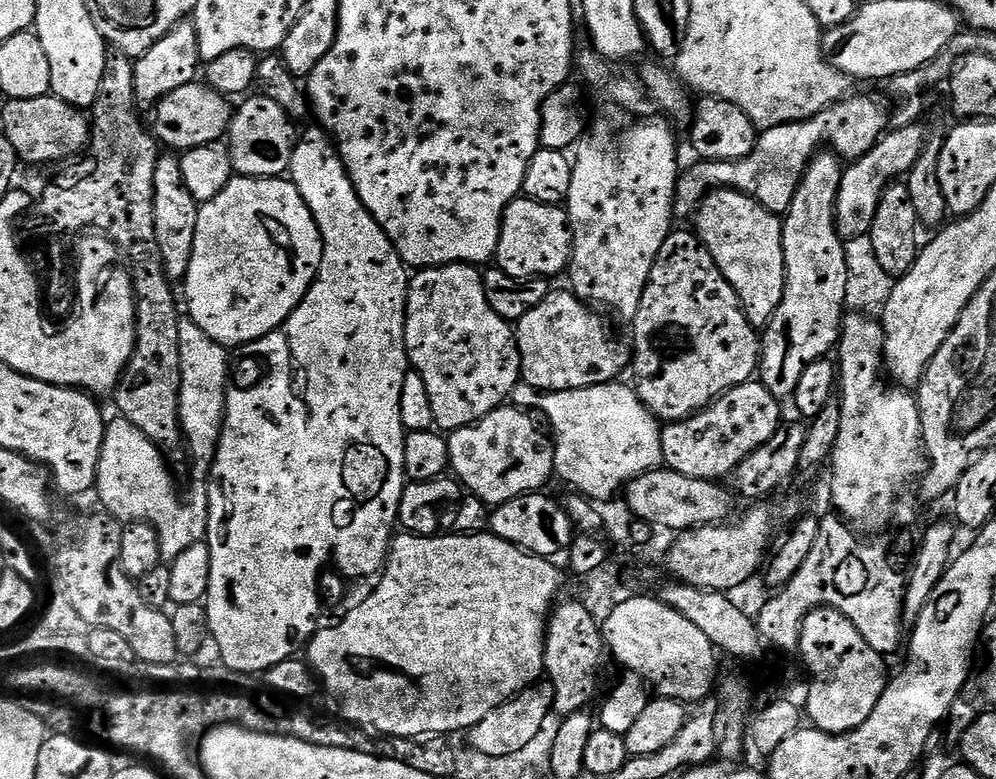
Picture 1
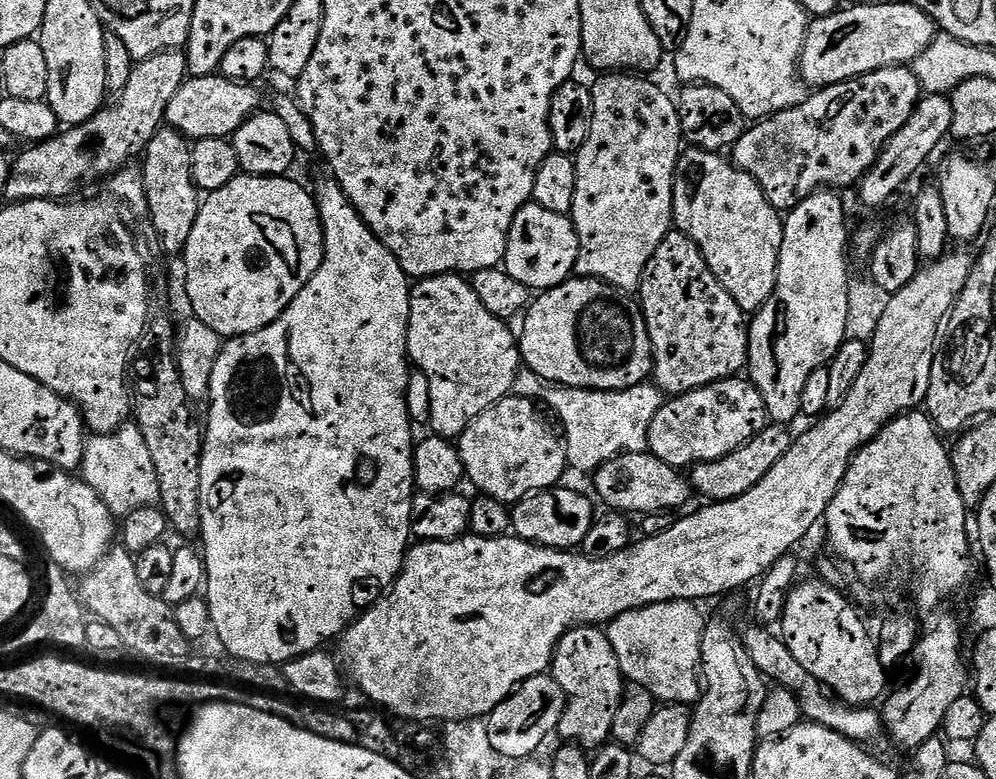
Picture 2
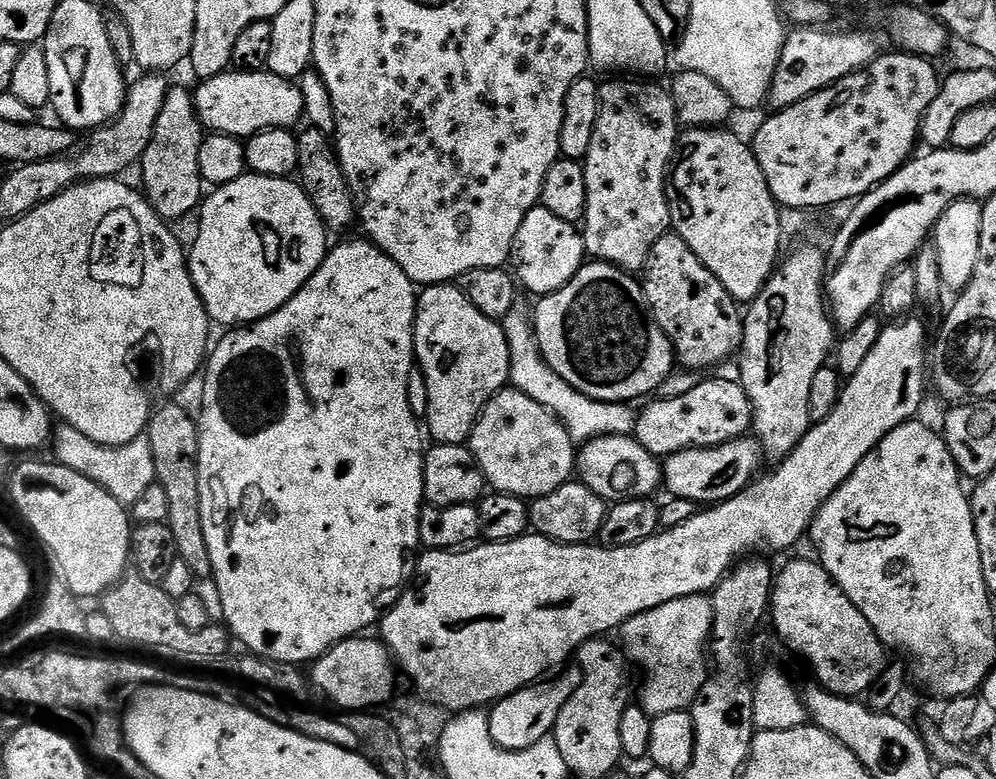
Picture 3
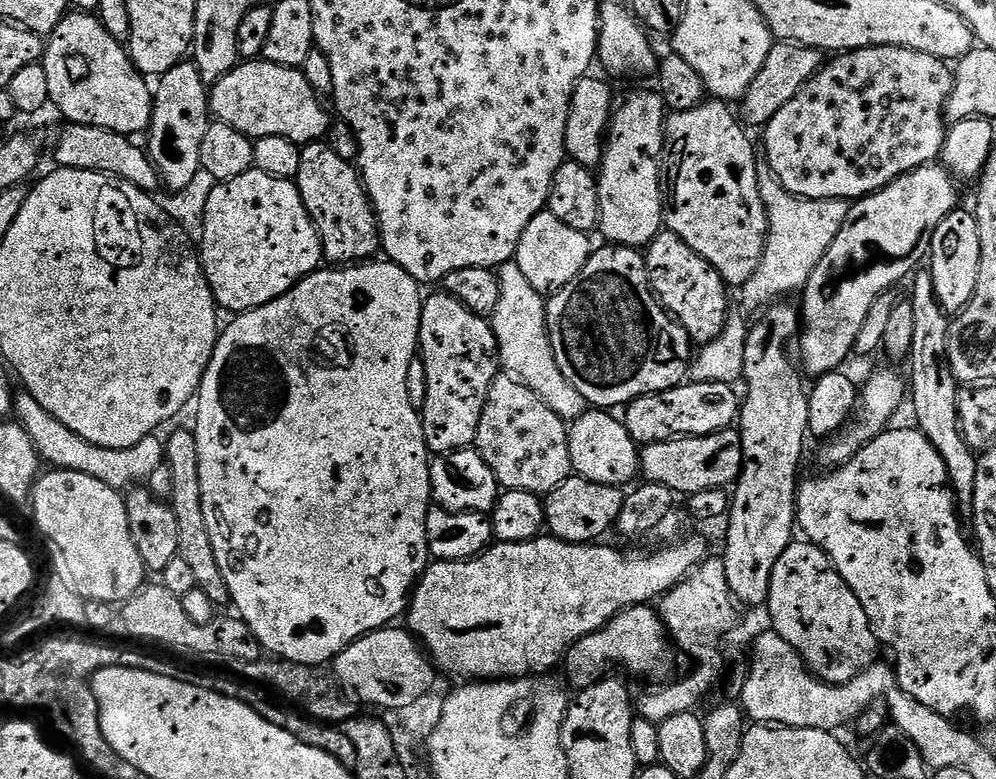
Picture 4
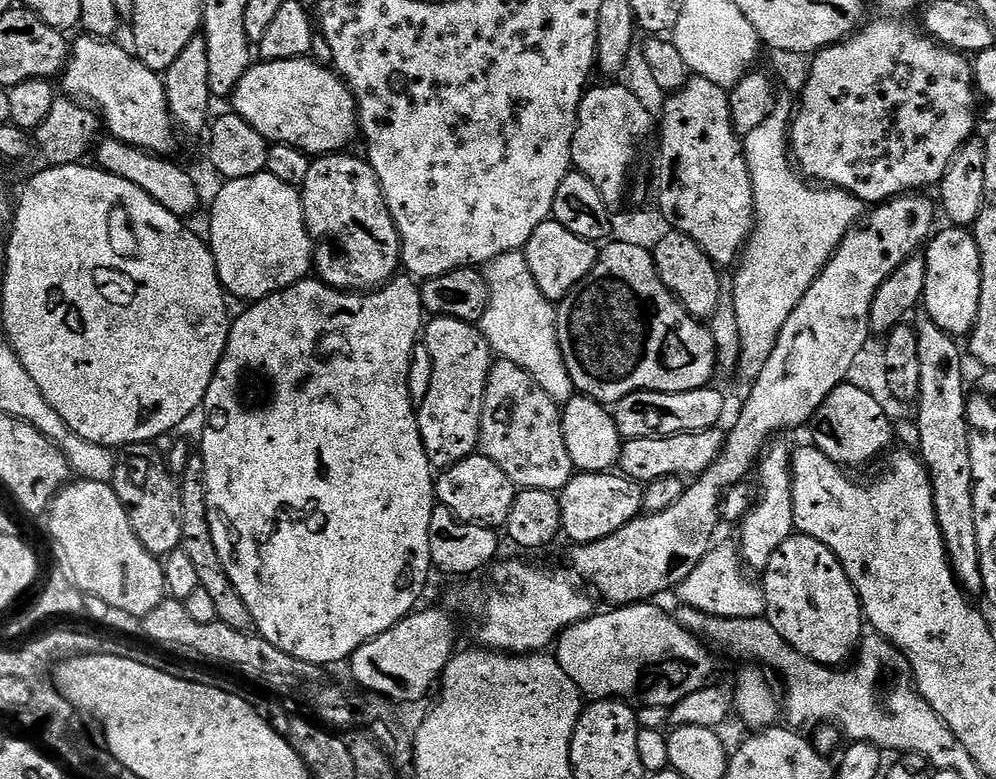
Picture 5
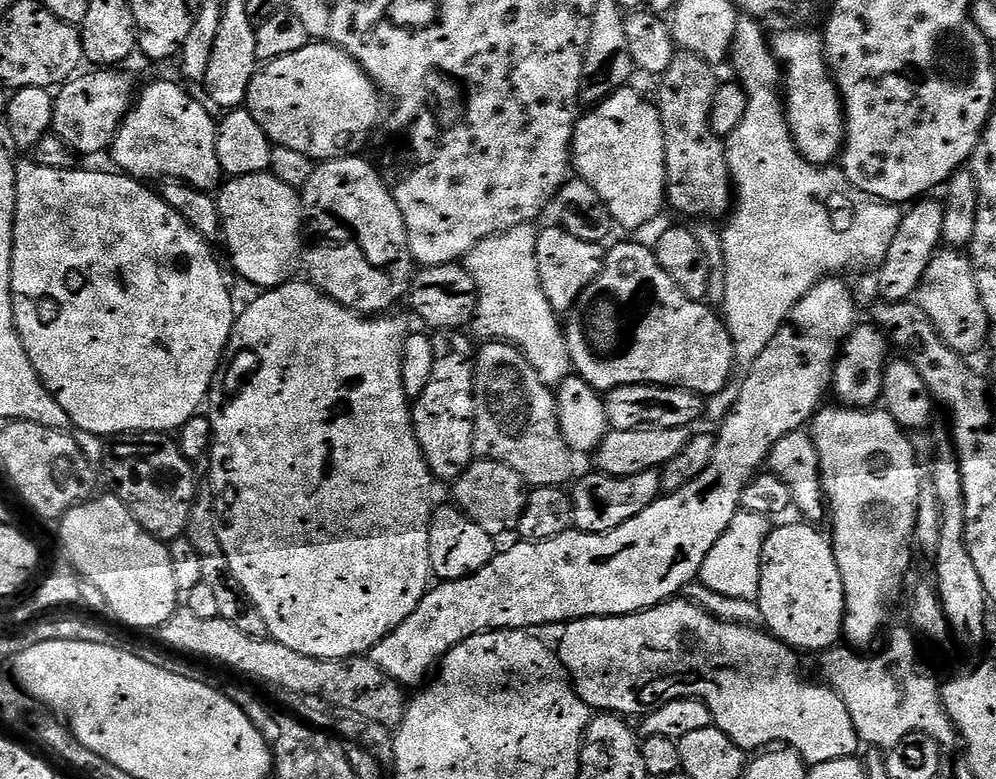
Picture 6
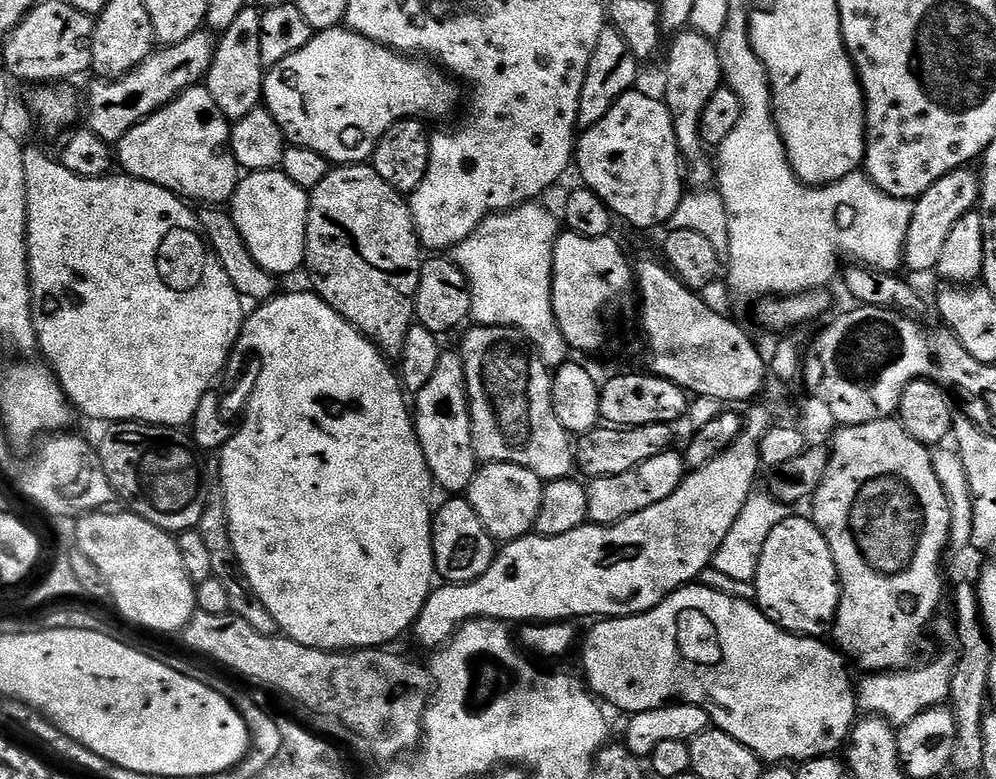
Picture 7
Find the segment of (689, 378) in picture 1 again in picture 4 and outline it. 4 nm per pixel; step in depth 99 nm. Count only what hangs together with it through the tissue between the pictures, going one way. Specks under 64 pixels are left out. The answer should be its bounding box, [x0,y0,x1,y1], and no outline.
[646,230,730,346]

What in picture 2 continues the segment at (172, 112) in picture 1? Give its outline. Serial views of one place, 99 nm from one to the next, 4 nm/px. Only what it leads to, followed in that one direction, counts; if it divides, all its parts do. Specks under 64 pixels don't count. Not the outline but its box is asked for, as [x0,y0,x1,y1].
[167,74,261,142]

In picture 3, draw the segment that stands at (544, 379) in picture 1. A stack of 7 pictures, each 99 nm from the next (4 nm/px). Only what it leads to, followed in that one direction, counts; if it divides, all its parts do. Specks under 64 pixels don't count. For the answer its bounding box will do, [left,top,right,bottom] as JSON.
[535,262,672,406]

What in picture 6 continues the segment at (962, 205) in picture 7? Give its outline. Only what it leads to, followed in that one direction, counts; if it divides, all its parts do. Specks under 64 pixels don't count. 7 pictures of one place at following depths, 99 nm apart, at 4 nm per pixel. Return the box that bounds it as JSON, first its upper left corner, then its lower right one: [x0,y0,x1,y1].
[878,198,944,302]

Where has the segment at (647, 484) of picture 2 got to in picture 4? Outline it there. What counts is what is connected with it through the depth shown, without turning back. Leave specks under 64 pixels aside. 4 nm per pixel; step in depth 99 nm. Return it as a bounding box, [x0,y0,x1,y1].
[568,410,640,488]

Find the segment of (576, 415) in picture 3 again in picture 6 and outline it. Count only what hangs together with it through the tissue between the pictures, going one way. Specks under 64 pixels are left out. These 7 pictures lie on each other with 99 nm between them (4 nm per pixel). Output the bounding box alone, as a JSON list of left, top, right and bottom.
[466,227,574,386]

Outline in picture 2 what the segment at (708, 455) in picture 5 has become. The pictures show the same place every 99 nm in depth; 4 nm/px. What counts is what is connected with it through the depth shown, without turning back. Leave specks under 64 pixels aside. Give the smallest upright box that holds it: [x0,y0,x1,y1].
[690,423,794,502]

